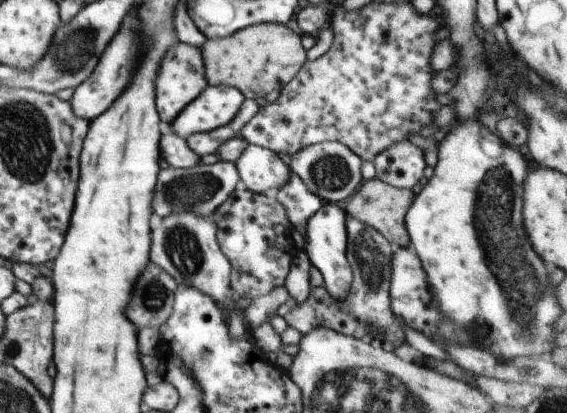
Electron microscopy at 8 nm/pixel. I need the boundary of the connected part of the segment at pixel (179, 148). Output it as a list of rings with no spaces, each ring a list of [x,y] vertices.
[[[160,123],[161,140],[160,156],[173,168],[193,168],[201,164],[200,156],[194,153],[185,139],[178,137],[170,129],[170,125]]]

